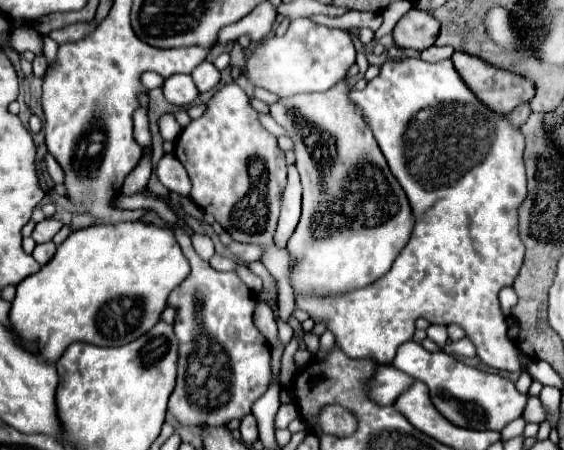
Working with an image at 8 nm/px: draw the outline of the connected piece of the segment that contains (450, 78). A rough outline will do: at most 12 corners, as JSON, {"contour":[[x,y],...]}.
{"contour":[[451,59],[363,109],[415,227],[379,281],[297,297],[351,359],[423,317],[523,371],[497,297],[525,255],[525,141]]}

